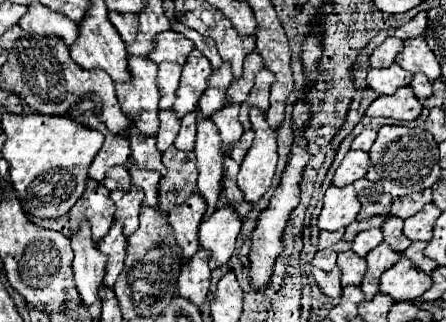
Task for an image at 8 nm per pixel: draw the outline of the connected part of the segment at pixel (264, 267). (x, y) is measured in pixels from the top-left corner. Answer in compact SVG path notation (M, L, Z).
M301 130L295 132L295 146L291 150L291 158L289 158L289 164L283 172L283 178L281 178L281 184L277 186L269 206L259 214L259 220L257 220L257 228L255 232L251 234L251 240L253 240L253 246L251 246L251 252L249 252L249 260L251 260L251 272L249 272L249 278L253 282L253 288L265 288L269 284L269 278L273 274L273 264L275 264L275 258L279 256L279 252L283 250L281 246L281 234L283 234L283 228L285 228L285 222L291 214L291 210L299 204L299 182L301 182L301 174L303 174L303 168L309 160L309 154L305 150L305 140L303 140L303 134Z

